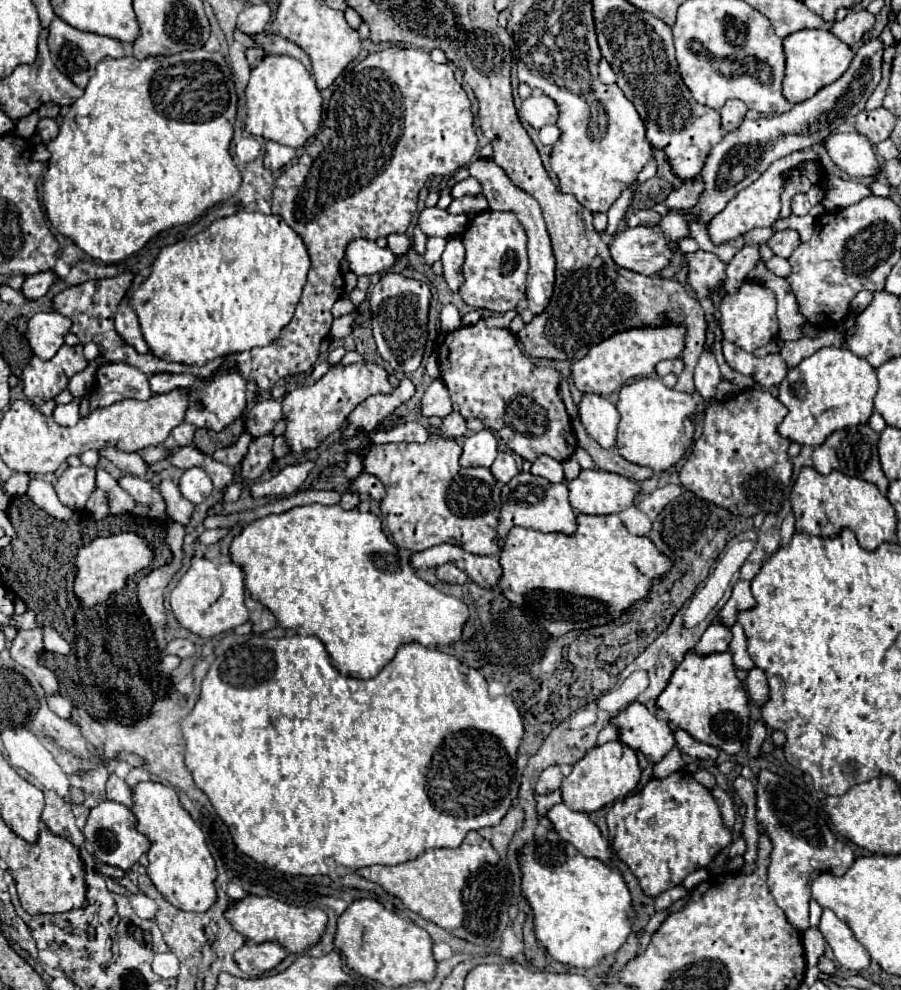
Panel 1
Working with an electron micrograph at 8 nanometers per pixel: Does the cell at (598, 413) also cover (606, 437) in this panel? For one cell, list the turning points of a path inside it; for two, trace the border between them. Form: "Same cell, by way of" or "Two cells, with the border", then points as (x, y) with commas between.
Same cell, by way of (611, 435)

